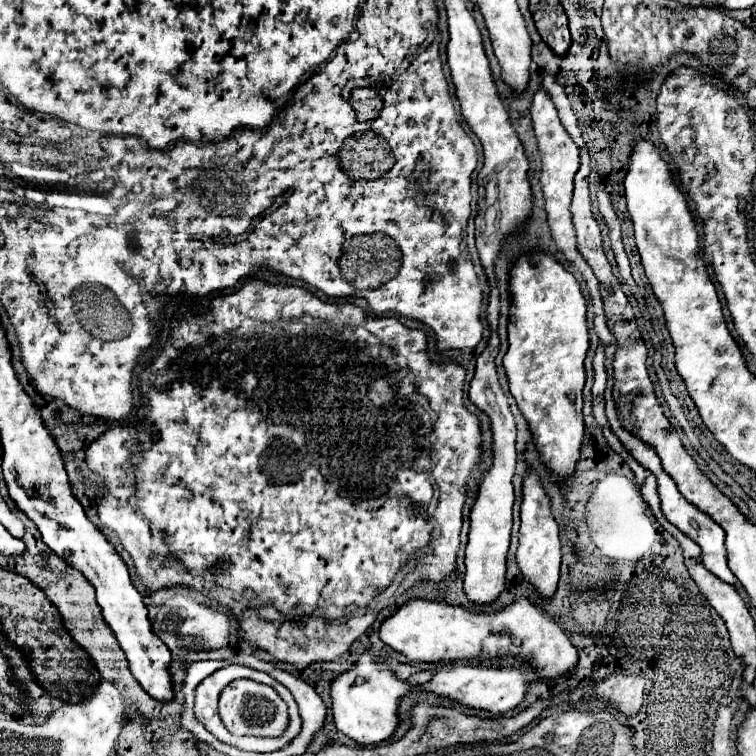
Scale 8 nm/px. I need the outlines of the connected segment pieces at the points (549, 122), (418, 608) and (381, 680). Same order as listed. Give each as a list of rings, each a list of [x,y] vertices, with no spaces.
[[[540,88],[534,98],[532,98],[532,106],[530,106],[530,114],[532,114],[532,124],[534,124],[534,134],[538,140],[538,148],[540,148],[540,158],[542,158],[542,174],[540,174],[540,184],[542,184],[542,192],[546,198],[546,212],[548,212],[548,224],[550,224],[550,232],[552,238],[558,246],[560,252],[564,252],[564,256],[582,272],[586,286],[590,290],[592,296],[592,306],[594,306],[594,330],[598,332],[598,338],[606,344],[606,346],[614,346],[614,334],[608,330],[606,326],[606,318],[602,312],[602,296],[598,290],[598,280],[592,272],[592,268],[586,264],[586,260],[582,258],[582,254],[576,248],[576,234],[574,234],[574,224],[572,224],[572,214],[570,214],[570,202],[572,202],[572,188],[574,188],[574,174],[578,170],[578,146],[572,142],[572,138],[568,136],[568,132],[564,130],[564,126],[560,126],[556,108],[552,106],[552,100],[548,98],[548,92],[544,88]]]
[[[516,598],[496,612],[470,612],[464,606],[452,606],[434,600],[410,600],[388,616],[380,626],[380,638],[390,648],[402,652],[412,662],[472,660],[494,656],[522,656],[542,678],[552,680],[574,668],[578,652],[560,624],[528,598]]]
[[[364,652],[350,670],[340,674],[330,682],[330,700],[332,700],[332,716],[336,728],[350,736],[360,744],[376,744],[392,736],[398,714],[398,700],[408,692],[408,680],[396,678],[396,672],[390,668],[386,660]]]

